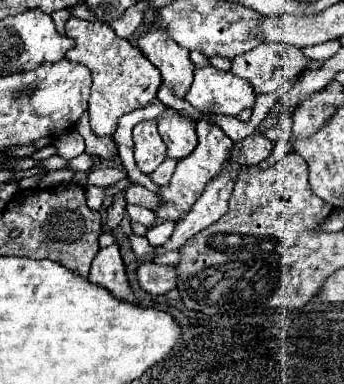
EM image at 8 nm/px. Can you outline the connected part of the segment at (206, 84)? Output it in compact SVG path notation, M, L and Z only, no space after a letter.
M205 67L195 71L187 101L203 113L237 117L241 111L253 109L255 93L245 79L235 77L229 71L225 73L215 67Z

